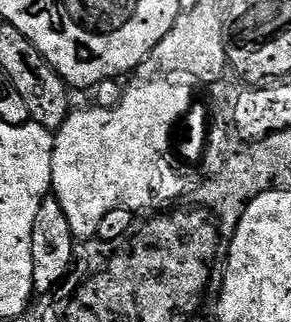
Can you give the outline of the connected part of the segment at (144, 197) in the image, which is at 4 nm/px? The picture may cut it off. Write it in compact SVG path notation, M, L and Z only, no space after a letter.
M146 77L143 83L138 83L135 87L127 86L124 90L122 100L114 107L102 108L97 105L90 105L87 111L78 111L78 109L71 110L70 114L66 116L64 125L58 128L54 135L54 152L52 153L52 195L57 199L58 204L64 209L64 215L68 217L68 225L72 225L72 233L75 240L85 241L93 239L98 234L98 226L100 221L104 221L104 216L112 213L112 209L125 206L129 211L138 213L141 212L141 207L149 208L151 203L156 198L156 188L154 189L154 170L158 167L158 162L162 159L162 154L166 150L170 151L172 147L172 140L170 141L170 134L175 133L179 126L179 112L186 108L188 100L188 87L185 82L176 83L158 83L153 77Z

